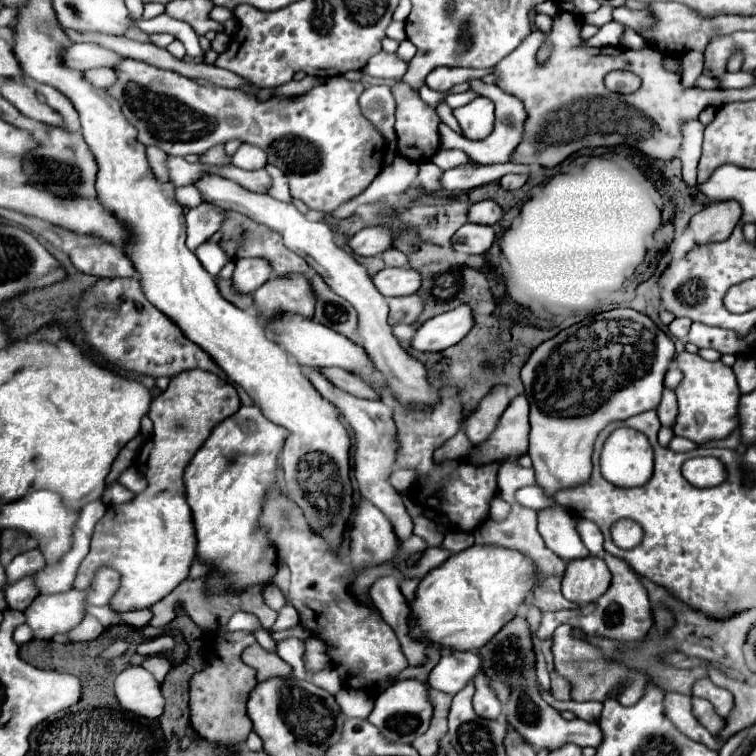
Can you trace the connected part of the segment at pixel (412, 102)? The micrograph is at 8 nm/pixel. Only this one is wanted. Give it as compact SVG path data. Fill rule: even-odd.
M405 82L393 86L397 98L395 132L399 138L399 152L411 160L429 158L439 148L439 116L433 106L419 98L419 92Z

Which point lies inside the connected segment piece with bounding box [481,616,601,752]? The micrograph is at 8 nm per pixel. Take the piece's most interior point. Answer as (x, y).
(508, 657)

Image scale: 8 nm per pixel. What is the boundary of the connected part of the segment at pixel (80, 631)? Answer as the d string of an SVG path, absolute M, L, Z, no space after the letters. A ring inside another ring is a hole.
M85 614L83 620L81 620L75 628L71 628L71 630L67 632L67 636L73 638L73 640L95 640L103 630L105 630L105 628L101 626L101 622L99 622L95 616Z

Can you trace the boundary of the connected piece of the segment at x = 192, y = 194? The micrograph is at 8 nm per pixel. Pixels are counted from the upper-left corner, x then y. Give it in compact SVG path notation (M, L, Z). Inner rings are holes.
M195 186L177 188L177 190L175 190L175 194L177 194L177 200L181 200L181 202L183 202L183 206L189 206L189 208L193 208L193 206L197 206L197 204L201 204L201 202L203 202L201 192L197 192L197 188Z

